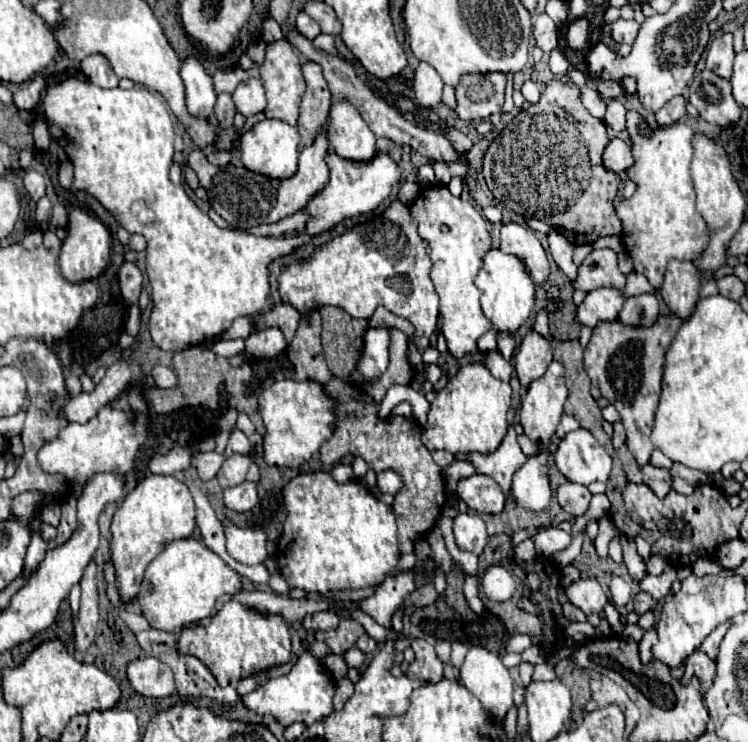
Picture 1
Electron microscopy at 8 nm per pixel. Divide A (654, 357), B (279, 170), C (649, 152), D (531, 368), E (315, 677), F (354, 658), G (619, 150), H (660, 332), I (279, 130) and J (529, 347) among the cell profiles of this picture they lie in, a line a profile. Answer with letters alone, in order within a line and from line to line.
A H
B I
C
D J
E
F
G

